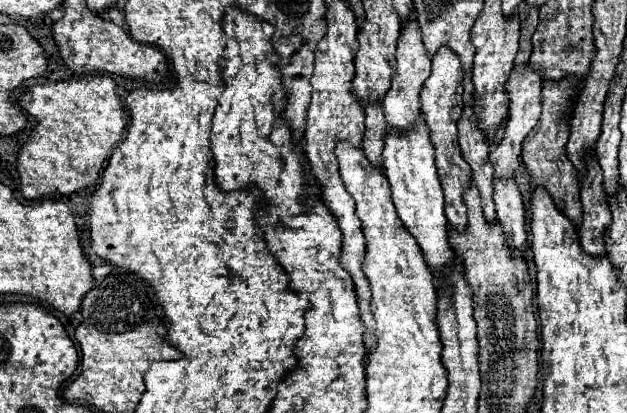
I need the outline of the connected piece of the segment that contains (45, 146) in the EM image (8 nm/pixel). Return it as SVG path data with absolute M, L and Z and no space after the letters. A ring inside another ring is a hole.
M88 75L84 79L34 85L22 95L20 107L26 109L38 121L32 137L28 139L28 143L22 147L22 151L18 155L22 195L26 199L40 199L42 195L48 195L48 193L74 195L86 187L96 185L106 157L122 141L124 129L128 123L128 113L116 95L116 83L108 75L104 75L104 77Z

